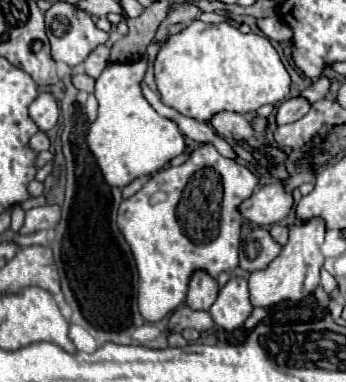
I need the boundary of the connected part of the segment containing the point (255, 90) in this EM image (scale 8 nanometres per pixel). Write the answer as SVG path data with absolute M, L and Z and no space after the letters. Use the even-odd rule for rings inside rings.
M192 21L184 31L180 31L178 35L172 35L162 45L154 61L154 75L156 75L156 85L160 91L162 103L202 123L210 123L210 117L214 117L220 111L250 115L262 105L268 105L268 103L276 105L284 101L290 93L290 75L286 67L282 65L276 49L270 45L270 41L264 35L256 35L256 33L244 35L230 23L204 27L202 21Z

